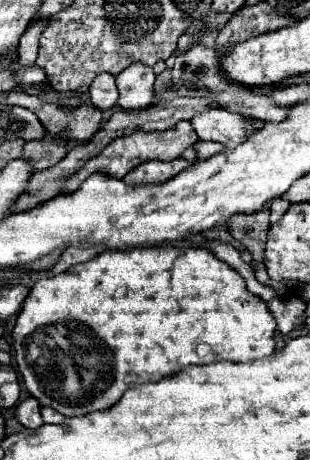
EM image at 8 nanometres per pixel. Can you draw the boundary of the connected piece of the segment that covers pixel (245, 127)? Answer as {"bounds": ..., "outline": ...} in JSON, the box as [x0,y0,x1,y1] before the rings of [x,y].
{"bounds":[190,109,264,149],"outline":[[[210,109],[198,113],[190,121],[202,141],[218,141],[228,149],[238,147],[244,139],[264,127],[264,121],[230,113],[226,109]]]}

